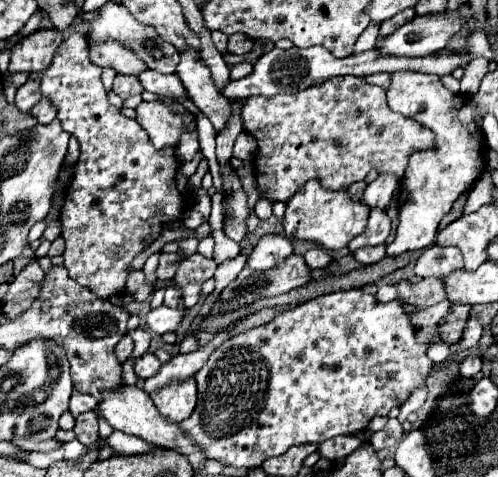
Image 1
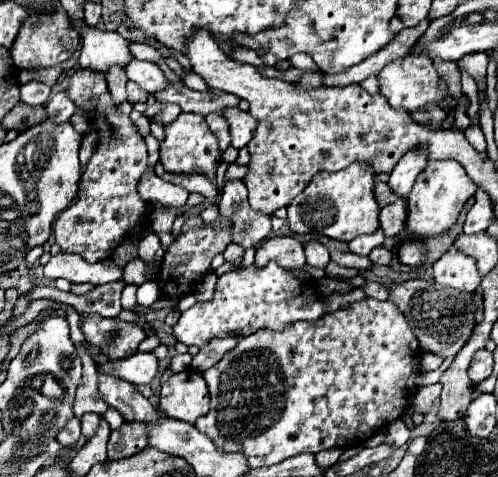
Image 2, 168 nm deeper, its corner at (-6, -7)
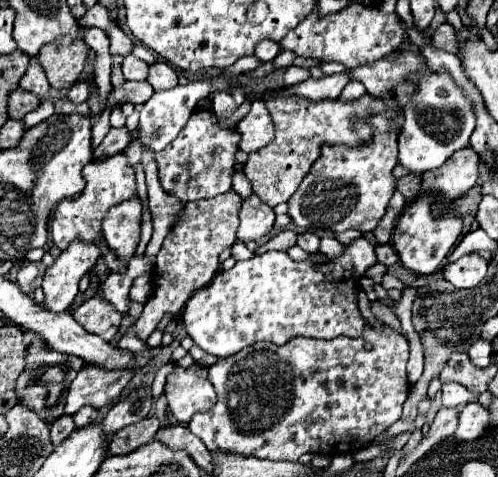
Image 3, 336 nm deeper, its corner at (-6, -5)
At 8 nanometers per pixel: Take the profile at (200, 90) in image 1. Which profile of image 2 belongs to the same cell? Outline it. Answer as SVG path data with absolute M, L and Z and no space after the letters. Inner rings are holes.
M231 107L231 109L223 109L223 115L225 119L229 121L229 129L231 129L231 145L235 149L241 149L245 147L253 135L255 135L255 127L257 127L257 119L247 113L247 111L241 111L237 107Z

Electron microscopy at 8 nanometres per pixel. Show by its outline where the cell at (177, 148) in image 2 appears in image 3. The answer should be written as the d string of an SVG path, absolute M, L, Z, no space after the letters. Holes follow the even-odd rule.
M195 111L181 133L167 145L165 151L155 153L159 165L159 179L167 193L177 195L183 203L217 197L231 189L231 177L235 171L235 151L239 133L233 129L219 127L217 117L207 111Z

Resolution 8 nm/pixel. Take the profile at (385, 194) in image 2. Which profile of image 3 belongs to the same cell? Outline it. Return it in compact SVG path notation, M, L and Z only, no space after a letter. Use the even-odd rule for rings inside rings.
M405 175L401 179L397 179L397 191L407 199L407 201L413 201L417 195L419 195L419 181L421 177L411 177L411 175Z

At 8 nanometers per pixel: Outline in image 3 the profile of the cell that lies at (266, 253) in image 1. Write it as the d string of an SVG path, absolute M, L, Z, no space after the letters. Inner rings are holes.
M281 231L273 239L269 239L265 245L257 247L255 253L265 253L265 251L271 251L271 249L275 249L275 251L287 251L293 245L297 245L297 233L295 231Z

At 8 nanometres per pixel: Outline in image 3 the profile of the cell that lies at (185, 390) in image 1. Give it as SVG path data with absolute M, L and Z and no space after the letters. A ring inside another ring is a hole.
M197 363L187 369L175 367L173 373L167 375L165 397L179 423L189 423L195 413L209 411L217 403L215 389L207 379L207 369Z

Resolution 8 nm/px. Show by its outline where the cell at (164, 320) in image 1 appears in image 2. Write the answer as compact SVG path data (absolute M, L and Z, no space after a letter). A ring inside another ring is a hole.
M267 263L267 267L237 267L219 277L211 301L197 301L181 315L179 323L173 327L173 335L185 345L205 347L217 337L247 337L259 329L281 331L295 321L319 325L325 315L325 299L315 279L303 283L277 263Z

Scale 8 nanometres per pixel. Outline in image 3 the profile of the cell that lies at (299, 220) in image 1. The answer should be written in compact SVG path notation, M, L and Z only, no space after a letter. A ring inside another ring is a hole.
M393 95L381 99L385 101L387 111L369 119L375 127L373 141L359 147L325 145L321 157L311 167L311 173L287 201L287 213L297 227L327 229L333 233L357 229L367 233L373 231L385 215L387 203L395 191L395 179L391 171L397 165L397 131L391 125L391 117L399 111L399 105L395 103Z

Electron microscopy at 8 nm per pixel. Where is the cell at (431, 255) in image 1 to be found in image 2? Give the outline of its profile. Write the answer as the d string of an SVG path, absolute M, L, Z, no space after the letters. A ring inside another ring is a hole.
M453 247L433 265L433 277L435 283L459 291L477 291L481 285L477 261Z

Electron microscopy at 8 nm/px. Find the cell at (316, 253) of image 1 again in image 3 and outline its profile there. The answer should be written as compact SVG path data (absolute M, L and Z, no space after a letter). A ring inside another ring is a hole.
M301 233L297 239L297 245L307 251L307 253L317 253L319 251L319 237L315 233Z

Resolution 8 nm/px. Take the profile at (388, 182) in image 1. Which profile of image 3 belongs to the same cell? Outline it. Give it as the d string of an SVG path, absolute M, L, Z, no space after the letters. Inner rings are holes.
M433 73L423 77L417 85L415 97L405 105L403 113L405 125L399 133L399 163L411 175L437 169L443 161L447 161L447 157L469 145L469 137L475 127L471 101L461 93L461 89L447 73Z

